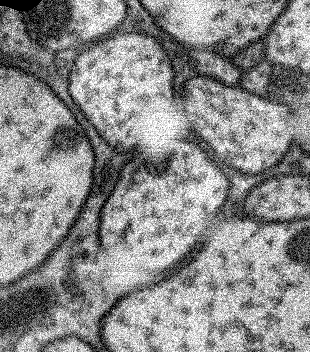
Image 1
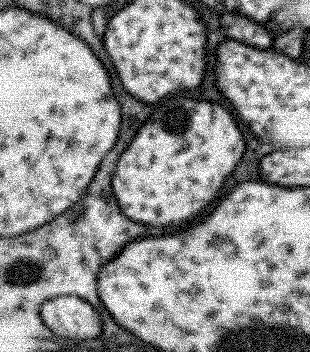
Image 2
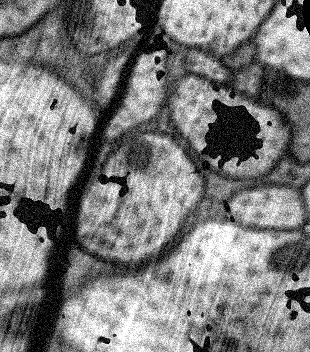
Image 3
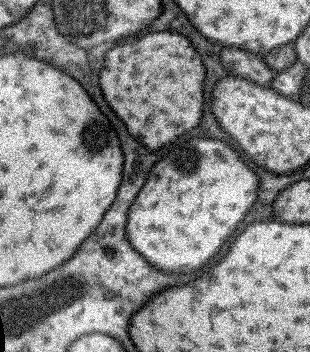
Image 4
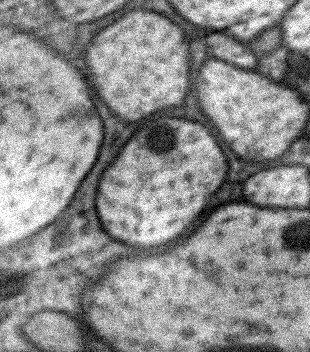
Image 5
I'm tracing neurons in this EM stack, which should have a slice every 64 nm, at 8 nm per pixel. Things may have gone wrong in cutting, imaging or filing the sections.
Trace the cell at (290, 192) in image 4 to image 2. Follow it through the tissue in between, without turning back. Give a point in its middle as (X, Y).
(300, 167)

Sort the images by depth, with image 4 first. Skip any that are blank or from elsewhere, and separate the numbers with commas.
4, 1, 3, 5, 2

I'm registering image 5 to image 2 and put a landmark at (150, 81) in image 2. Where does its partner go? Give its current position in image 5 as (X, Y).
(135, 98)

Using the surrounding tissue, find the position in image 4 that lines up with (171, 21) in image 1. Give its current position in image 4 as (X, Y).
(206, 20)

